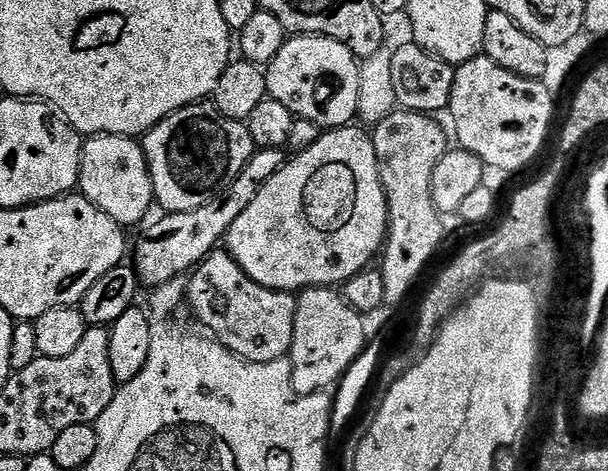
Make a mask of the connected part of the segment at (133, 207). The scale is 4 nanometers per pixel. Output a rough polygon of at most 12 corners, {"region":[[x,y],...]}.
{"region":[[83,143],[79,193],[122,228],[154,206],[143,145]]}

